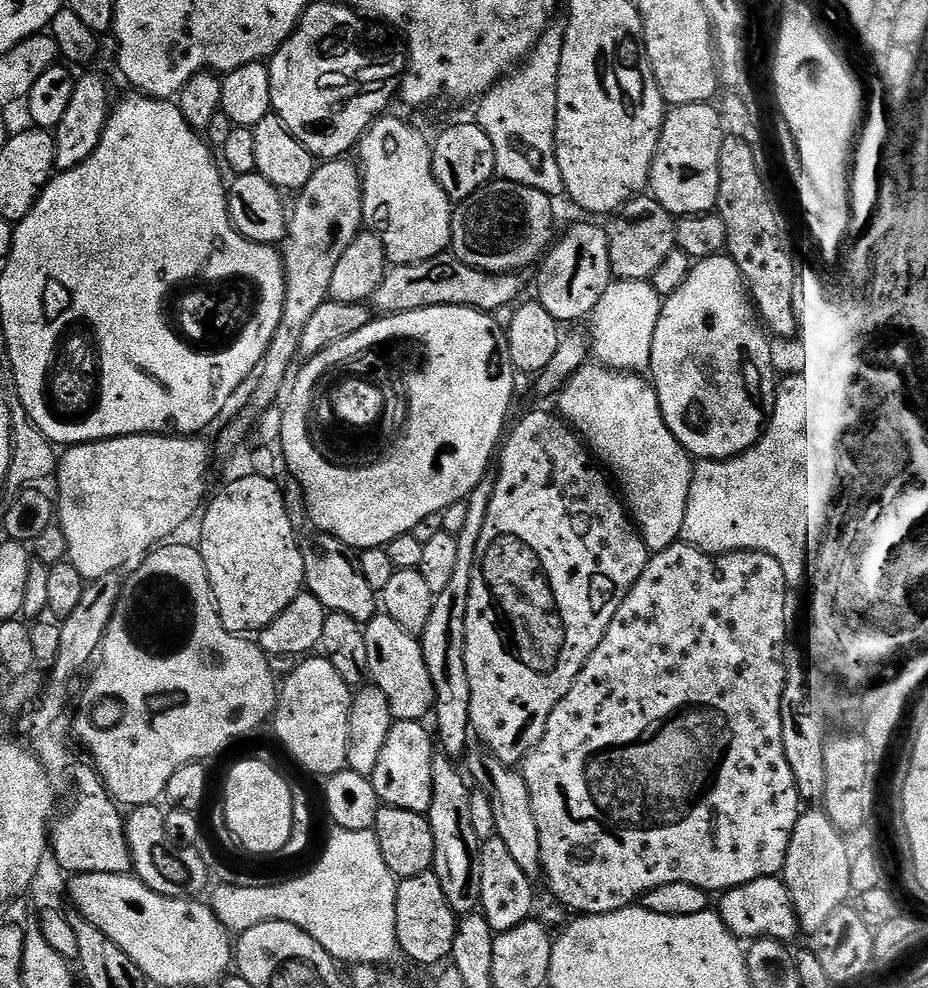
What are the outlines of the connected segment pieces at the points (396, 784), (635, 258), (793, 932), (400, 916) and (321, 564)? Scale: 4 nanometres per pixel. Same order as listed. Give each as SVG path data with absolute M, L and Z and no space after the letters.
M396 720L390 734L386 734L386 746L382 746L378 766L374 766L374 774L370 778L381 805L427 813L432 797L430 766L434 755L434 736L424 726L419 720Z
M650 194L634 196L625 202L624 207L611 217L612 225L607 225L608 245L610 246L610 266L612 274L618 280L651 281L652 272L676 247L676 220Z
M774 876L758 878L737 888L729 888L719 900L718 915L741 941L780 940L786 945L791 945L792 939L801 935L800 923L783 879Z
M429 870L414 874L414 878L397 883L396 937L400 943L400 952L408 955L414 963L443 965L452 955L457 923L456 911L450 902L446 902L442 882L438 882L435 872Z
M312 534L308 541L303 541L302 551L307 591L312 592L324 608L329 612L347 614L362 626L378 615L378 594L370 590L366 578L362 578L360 561L353 548L333 536Z

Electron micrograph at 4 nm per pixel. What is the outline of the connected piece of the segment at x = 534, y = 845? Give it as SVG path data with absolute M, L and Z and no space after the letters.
M483 746L469 747L467 760L466 772L471 783L479 791L485 792L490 798L490 806L494 806L495 839L501 840L510 849L514 863L522 866L522 874L526 874L533 882L539 881L542 876L542 842L538 842L538 822L534 822L530 790L523 775L515 767L498 762L490 749Z

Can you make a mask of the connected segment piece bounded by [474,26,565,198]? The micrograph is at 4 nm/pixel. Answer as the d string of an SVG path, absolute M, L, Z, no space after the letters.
M550 26L540 35L540 40L533 47L531 52L528 54L527 60L523 61L515 70L507 73L503 76L500 81L490 89L489 92L484 93L483 96L479 97L478 105L480 104L480 109L477 110L476 116L474 116L475 123L480 125L482 130L486 130L486 138L490 138L490 142L494 142L494 158L496 159L496 176L501 180L509 180L510 182L514 182L515 184L521 184L522 186L530 186L534 190L542 190L546 195L551 196L553 198L559 198L559 196L563 197L565 195L564 191L564 183L562 182L562 174L558 170L558 158L556 157L556 111L558 110L558 70L562 66L562 46L564 45L564 28L558 26Z

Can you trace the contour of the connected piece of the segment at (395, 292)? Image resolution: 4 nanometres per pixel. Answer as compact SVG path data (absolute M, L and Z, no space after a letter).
M445 254L426 258L426 262L389 267L370 304L380 314L409 312L430 306L466 306L496 314L499 308L511 309L521 299L520 291L524 288L522 277L515 272L483 272L480 268L466 266L466 262L456 256Z

